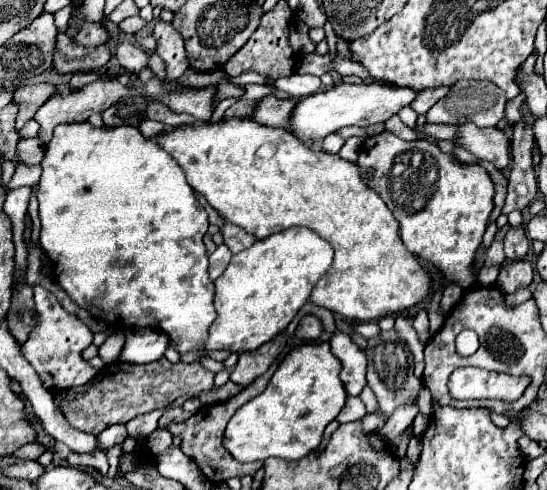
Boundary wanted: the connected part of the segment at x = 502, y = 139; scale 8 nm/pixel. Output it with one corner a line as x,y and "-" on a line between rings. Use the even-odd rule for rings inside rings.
464,123
456,131
456,145
470,151
482,161
490,161
498,169
506,169
506,165
510,163
510,143
504,129
482,129
474,123

